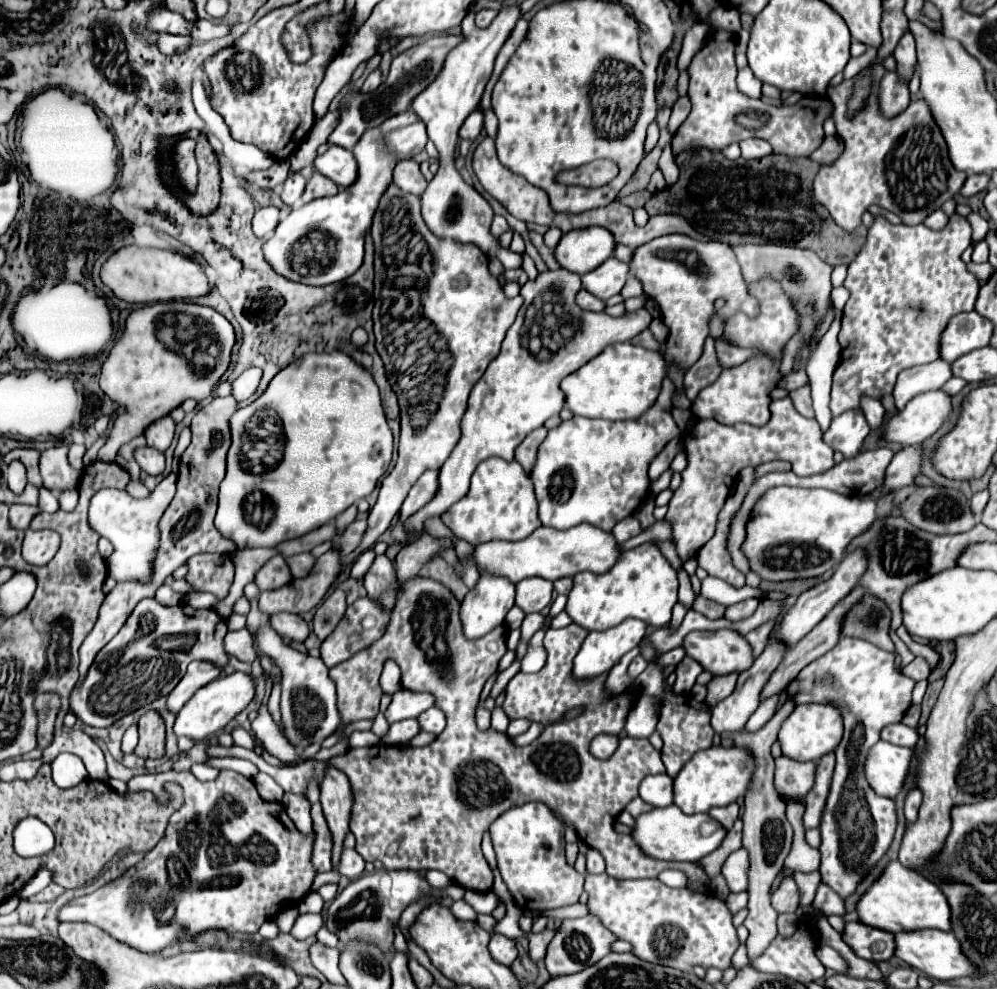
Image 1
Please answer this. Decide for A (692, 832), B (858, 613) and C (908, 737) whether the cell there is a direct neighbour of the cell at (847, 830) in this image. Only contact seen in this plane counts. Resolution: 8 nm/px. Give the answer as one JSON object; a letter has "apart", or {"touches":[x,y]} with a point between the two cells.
{"A":"apart","B":{"touches":[868,641]},"C":{"touches":[886,726]}}

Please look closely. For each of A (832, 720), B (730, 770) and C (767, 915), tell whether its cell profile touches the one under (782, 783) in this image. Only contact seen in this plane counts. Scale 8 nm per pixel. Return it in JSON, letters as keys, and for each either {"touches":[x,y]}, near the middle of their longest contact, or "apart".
{"A":{"touches":[799,760]},"B":"apart","C":{"touches":[774,784]}}

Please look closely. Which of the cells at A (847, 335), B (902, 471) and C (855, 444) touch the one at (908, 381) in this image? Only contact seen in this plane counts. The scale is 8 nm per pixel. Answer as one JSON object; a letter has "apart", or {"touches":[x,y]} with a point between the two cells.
{"A":{"touches":[909,368]},"B":"apart","C":"apart"}

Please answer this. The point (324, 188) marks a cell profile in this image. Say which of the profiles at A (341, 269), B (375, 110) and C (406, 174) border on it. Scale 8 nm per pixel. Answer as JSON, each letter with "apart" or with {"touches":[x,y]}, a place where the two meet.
{"A":{"touches":[320,196]},"B":"apart","C":"apart"}

